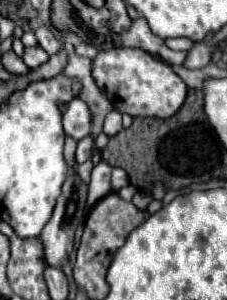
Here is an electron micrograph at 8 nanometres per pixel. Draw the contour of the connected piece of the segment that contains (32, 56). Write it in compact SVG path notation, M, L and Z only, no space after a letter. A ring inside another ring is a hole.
M32 46L32 48L24 48L24 54L22 54L22 60L28 68L38 68L42 66L44 62L48 62L48 54L40 48L40 46Z

